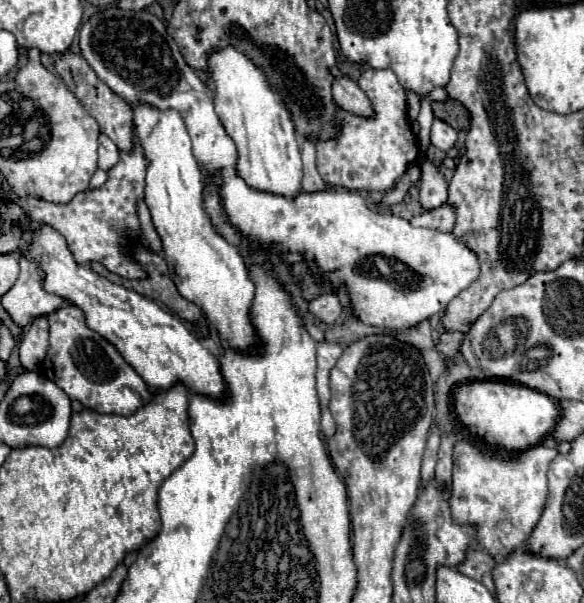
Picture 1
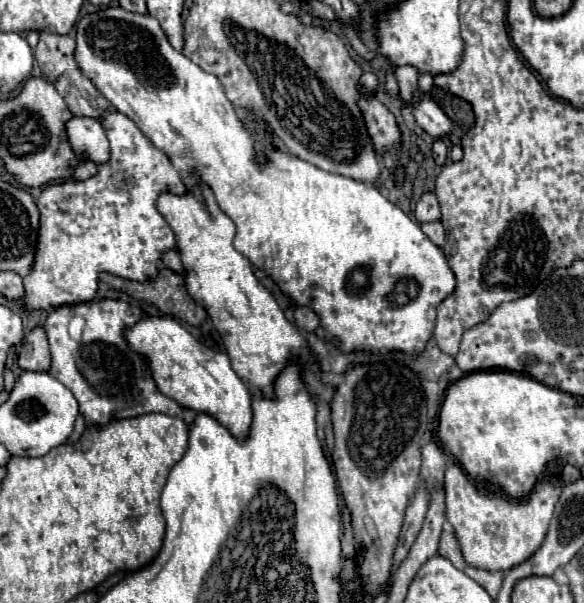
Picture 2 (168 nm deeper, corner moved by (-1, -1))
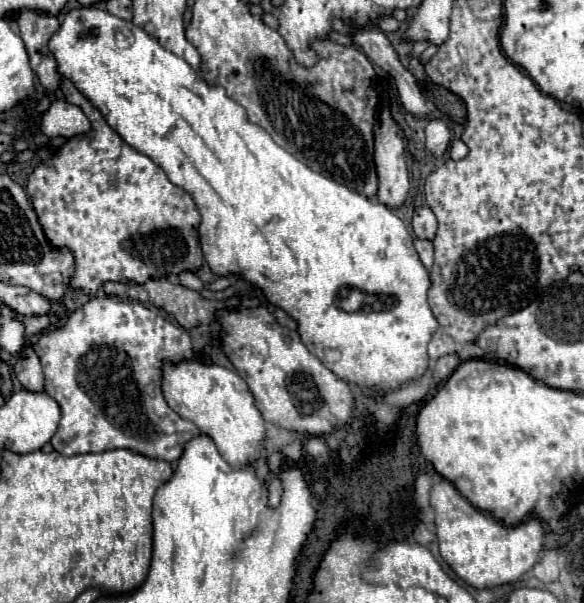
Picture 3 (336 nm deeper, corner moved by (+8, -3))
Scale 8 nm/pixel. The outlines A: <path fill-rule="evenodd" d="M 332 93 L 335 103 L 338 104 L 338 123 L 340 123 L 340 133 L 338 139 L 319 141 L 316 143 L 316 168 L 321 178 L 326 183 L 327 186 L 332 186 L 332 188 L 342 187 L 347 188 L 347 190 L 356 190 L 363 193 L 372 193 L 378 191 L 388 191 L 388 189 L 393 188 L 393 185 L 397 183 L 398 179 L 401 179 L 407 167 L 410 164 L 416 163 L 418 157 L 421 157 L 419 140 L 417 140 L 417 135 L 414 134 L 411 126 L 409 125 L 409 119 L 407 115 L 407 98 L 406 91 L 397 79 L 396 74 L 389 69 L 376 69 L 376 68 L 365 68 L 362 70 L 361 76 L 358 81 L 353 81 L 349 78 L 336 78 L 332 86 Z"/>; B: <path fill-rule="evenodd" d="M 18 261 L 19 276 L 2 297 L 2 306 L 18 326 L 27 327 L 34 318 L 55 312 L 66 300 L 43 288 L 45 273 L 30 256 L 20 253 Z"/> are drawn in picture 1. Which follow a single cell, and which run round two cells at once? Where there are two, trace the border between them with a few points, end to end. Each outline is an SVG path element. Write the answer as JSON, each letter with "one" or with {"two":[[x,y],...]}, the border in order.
{"A":{"two":[[358,81],[358,86],[367,96],[374,114],[371,117],[364,118],[339,108]]},"B":"one"}

